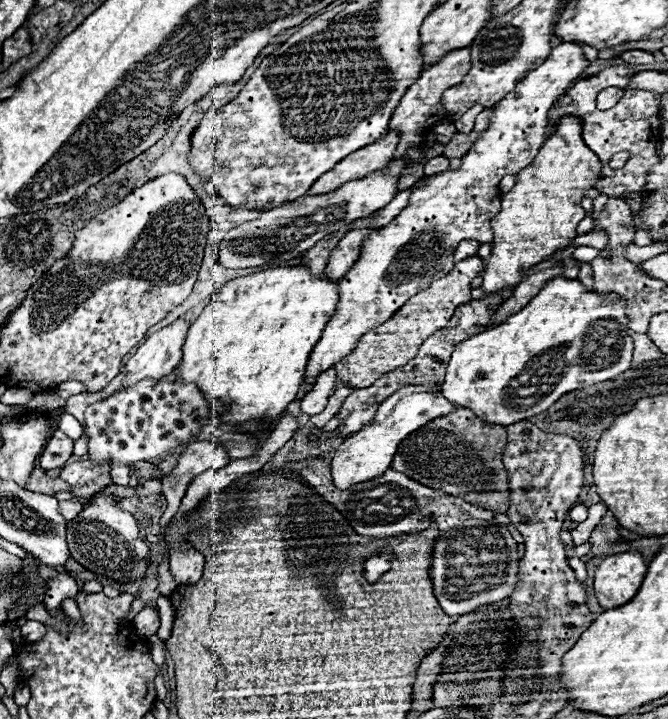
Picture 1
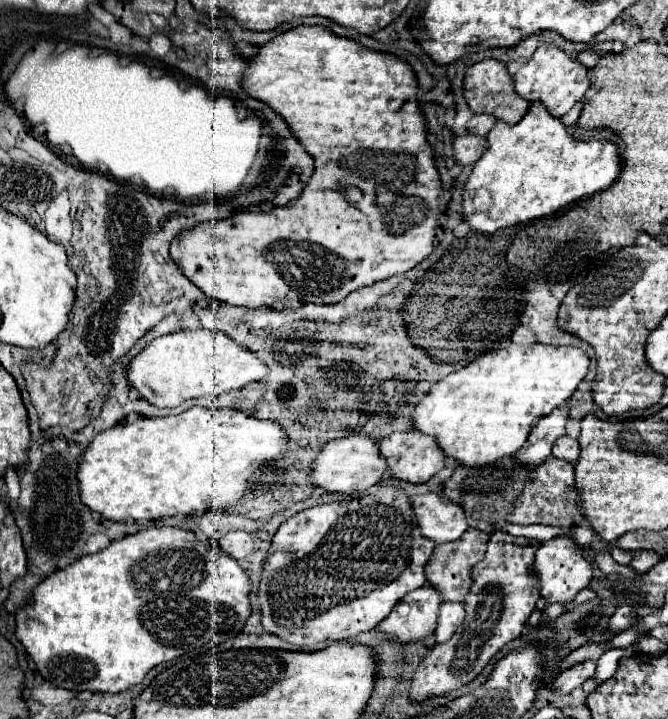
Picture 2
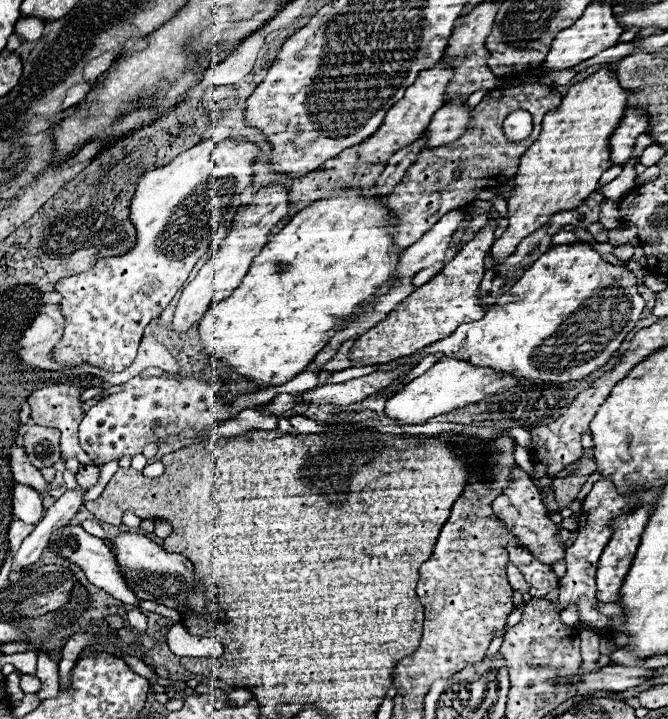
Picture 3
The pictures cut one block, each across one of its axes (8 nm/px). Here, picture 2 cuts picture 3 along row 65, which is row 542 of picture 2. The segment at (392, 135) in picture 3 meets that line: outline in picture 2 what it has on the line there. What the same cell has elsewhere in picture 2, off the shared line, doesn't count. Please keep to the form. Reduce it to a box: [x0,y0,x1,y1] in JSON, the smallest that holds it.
[412,494,466,544]

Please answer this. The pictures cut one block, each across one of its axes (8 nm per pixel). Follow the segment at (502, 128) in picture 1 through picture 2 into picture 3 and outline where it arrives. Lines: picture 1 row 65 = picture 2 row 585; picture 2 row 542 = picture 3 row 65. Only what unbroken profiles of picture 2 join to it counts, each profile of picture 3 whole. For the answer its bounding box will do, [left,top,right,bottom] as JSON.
[544,2,622,70]

